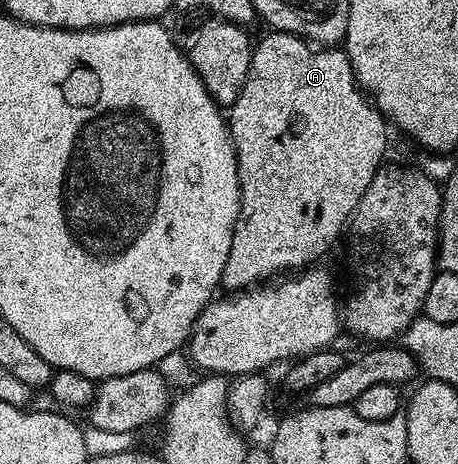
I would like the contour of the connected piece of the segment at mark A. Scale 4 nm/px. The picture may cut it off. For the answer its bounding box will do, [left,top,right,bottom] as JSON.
[220,31,389,291]

